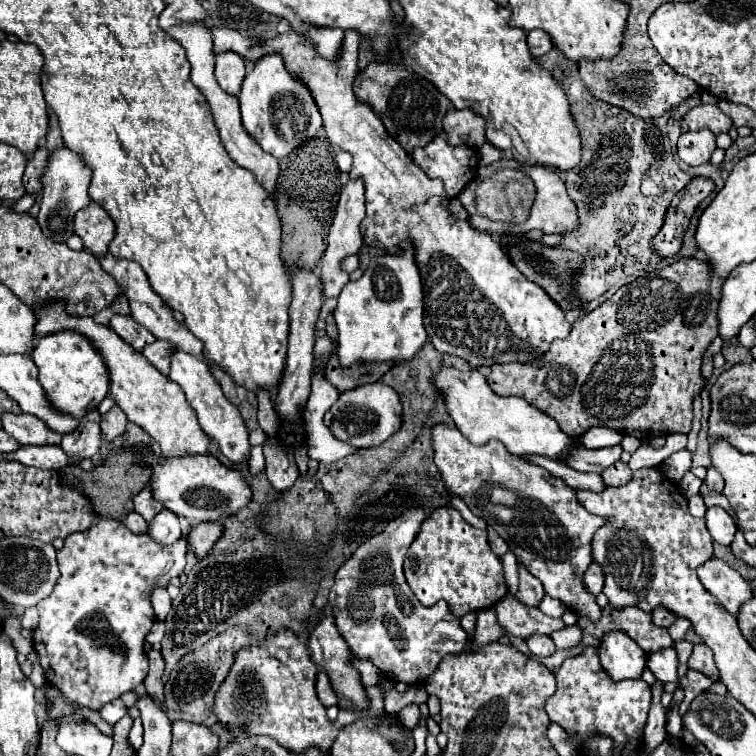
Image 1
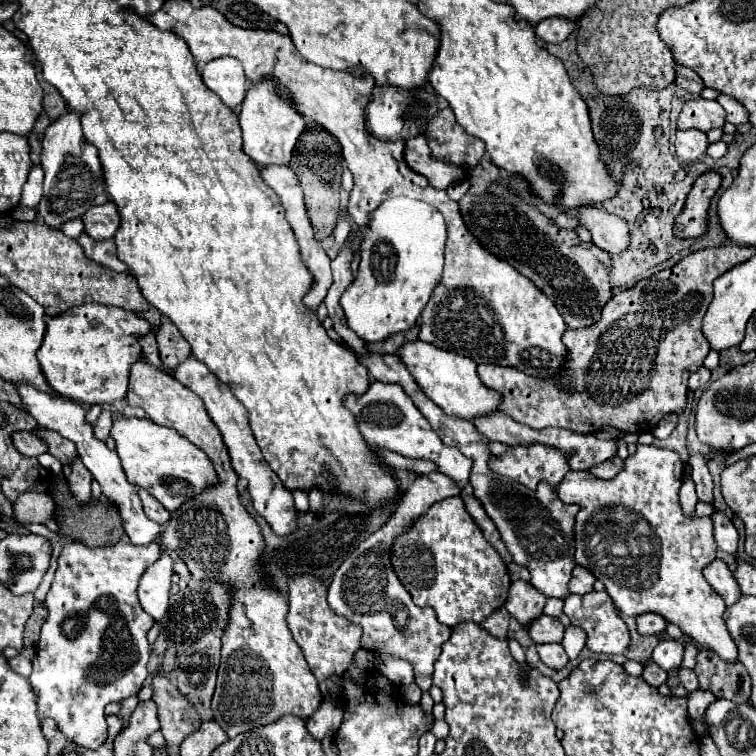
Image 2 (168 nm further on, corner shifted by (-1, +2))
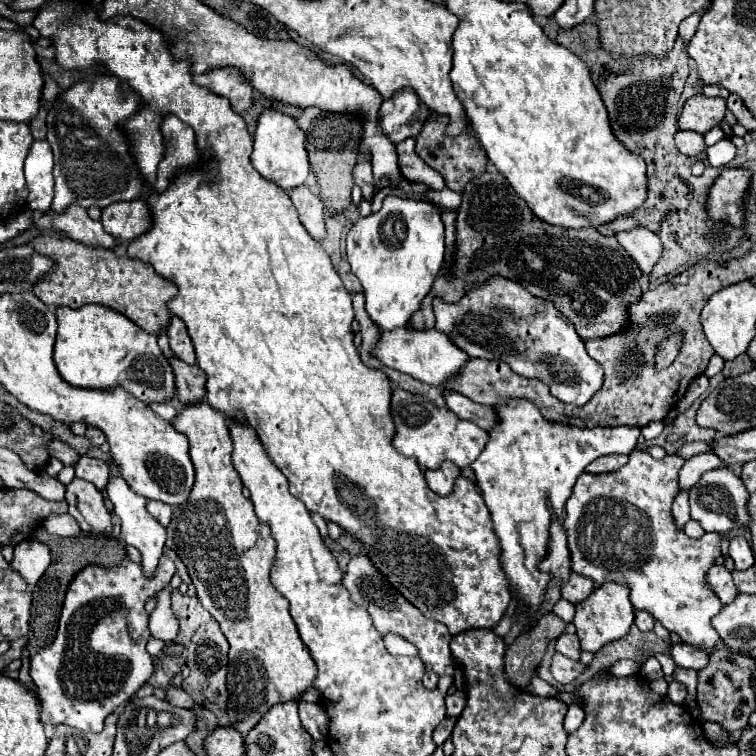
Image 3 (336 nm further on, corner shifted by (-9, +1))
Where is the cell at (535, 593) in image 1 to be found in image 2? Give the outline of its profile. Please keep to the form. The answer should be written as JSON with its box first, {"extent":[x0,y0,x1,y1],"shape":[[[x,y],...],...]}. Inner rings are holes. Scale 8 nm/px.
{"extent":[506,581,546,627],"shape":[[[514,581],[510,591],[508,591],[508,599],[506,599],[506,609],[512,617],[516,617],[524,627],[536,619],[536,615],[542,615],[546,597],[536,591],[532,587],[532,583],[528,581]]]}

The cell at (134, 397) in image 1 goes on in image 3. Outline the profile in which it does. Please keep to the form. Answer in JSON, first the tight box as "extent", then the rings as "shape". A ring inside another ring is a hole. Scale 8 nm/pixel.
{"extent":[166,404,316,736],"shape":[[[196,404],[196,408],[180,408],[174,428],[188,436],[190,442],[190,458],[196,470],[196,480],[190,490],[190,496],[184,504],[174,508],[172,522],[168,524],[168,540],[166,546],[172,548],[180,560],[186,564],[192,584],[196,586],[196,596],[202,606],[212,614],[212,618],[220,624],[224,636],[230,642],[230,664],[228,664],[228,704],[226,712],[230,724],[246,736],[260,718],[268,712],[268,708],[276,702],[296,700],[306,688],[312,686],[316,678],[316,666],[308,656],[304,644],[300,644],[300,636],[296,636],[296,626],[292,624],[292,616],[288,612],[288,600],[280,596],[270,580],[268,568],[272,566],[272,556],[276,554],[276,542],[272,540],[270,528],[262,522],[252,508],[252,502],[244,496],[242,480],[232,466],[232,438],[228,424],[220,412],[212,412],[212,408],[204,404]]]}

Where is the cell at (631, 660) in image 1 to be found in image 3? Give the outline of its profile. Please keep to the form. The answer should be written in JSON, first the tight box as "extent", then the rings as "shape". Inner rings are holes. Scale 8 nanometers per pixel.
{"extent":[574,582,634,652],"shape":[[[606,582],[606,584],[600,584],[598,588],[594,588],[594,592],[584,602],[576,604],[574,626],[576,626],[576,634],[580,638],[582,650],[598,652],[604,644],[628,634],[628,630],[634,622],[634,608],[632,608],[628,594],[630,594],[630,590],[626,584]]]}

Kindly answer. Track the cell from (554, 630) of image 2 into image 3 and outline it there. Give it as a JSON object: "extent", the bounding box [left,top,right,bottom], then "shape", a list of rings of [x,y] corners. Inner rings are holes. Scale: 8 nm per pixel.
{"extent":[556,634,582,660],"shape":[[[562,634],[558,640],[556,640],[556,650],[572,660],[580,660],[580,654],[582,654],[582,648],[580,648],[580,640],[576,634]]]}

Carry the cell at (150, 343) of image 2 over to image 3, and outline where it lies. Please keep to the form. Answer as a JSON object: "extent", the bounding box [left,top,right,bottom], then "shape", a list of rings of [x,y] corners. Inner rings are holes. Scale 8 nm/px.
{"extent":[170,358,206,404],"shape":[[[170,358],[170,364],[176,372],[176,398],[180,404],[196,404],[202,402],[206,396],[206,376],[200,372],[200,368],[194,364],[184,364],[178,358]]]}

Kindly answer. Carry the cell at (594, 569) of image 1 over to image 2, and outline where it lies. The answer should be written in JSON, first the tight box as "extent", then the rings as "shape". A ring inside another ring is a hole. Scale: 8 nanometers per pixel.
{"extent":[568,565,596,595],"shape":[[[578,565],[578,567],[572,571],[572,579],[570,579],[568,589],[570,589],[570,593],[584,595],[584,593],[592,591],[594,581],[596,581],[596,577],[594,577],[588,569],[584,569],[584,567],[580,567],[580,565]]]}

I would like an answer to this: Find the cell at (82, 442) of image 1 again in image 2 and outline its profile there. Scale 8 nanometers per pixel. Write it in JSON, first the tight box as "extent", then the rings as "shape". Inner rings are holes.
{"extent":[64,457,92,503],"shape":[[[76,457],[68,465],[64,465],[64,475],[66,475],[66,479],[70,483],[70,489],[76,495],[76,499],[80,503],[88,503],[90,501],[90,481],[92,481],[92,475],[84,467],[82,459]]]}

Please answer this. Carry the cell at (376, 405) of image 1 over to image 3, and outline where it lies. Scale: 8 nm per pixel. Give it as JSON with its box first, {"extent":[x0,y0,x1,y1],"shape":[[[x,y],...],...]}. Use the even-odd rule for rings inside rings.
{"extent":[390,388,488,468],"shape":[[[394,388],[390,408],[396,424],[394,448],[404,456],[416,458],[422,468],[438,468],[444,460],[452,460],[458,468],[464,468],[470,466],[472,460],[476,460],[478,454],[484,450],[488,438],[486,430],[478,428],[470,420],[458,418],[448,408],[434,406],[426,396],[410,394],[402,388]]]}

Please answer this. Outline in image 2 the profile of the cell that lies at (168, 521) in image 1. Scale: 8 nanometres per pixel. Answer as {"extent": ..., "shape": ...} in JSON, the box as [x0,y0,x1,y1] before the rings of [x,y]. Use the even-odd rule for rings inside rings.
{"extent":[138,553,174,621],"shape":[[[162,553],[160,559],[152,567],[148,567],[146,575],[140,579],[140,587],[138,587],[140,605],[156,621],[160,621],[168,609],[172,575],[174,575],[172,559],[168,553]]]}

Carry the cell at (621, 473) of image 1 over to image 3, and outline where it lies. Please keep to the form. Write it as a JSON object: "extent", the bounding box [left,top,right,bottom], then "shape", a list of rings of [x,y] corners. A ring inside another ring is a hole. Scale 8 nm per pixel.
{"extent":[586,454,628,474],"shape":[[[612,454],[612,456],[600,456],[592,464],[586,466],[586,472],[594,474],[604,474],[604,472],[614,472],[616,468],[622,468],[622,464],[628,462],[628,456],[624,454]]]}

